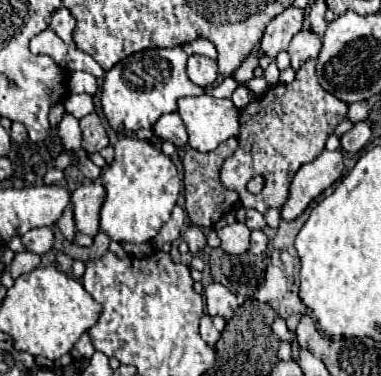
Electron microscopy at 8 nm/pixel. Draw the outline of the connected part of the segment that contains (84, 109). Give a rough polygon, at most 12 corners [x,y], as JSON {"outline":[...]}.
{"outline":[[73,94],[65,110],[81,119],[95,112],[89,94]]}

